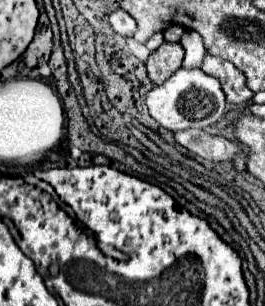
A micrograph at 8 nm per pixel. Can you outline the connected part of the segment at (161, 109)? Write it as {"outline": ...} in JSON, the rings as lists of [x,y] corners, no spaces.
{"outline":[[[176,70],[164,84],[154,86],[144,100],[150,116],[166,130],[186,130],[186,128],[210,128],[224,114],[224,92],[214,76],[202,70]]]}

